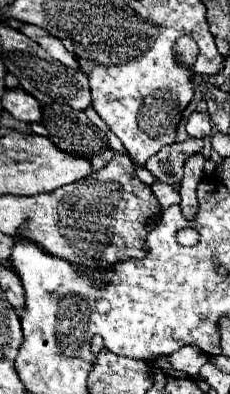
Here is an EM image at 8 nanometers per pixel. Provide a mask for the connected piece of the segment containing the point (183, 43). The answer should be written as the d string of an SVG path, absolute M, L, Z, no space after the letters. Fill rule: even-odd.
M189 37L177 39L177 45L173 47L173 51L177 51L177 61L183 63L183 67L189 67L191 59L197 59L197 43L193 43L193 39Z

